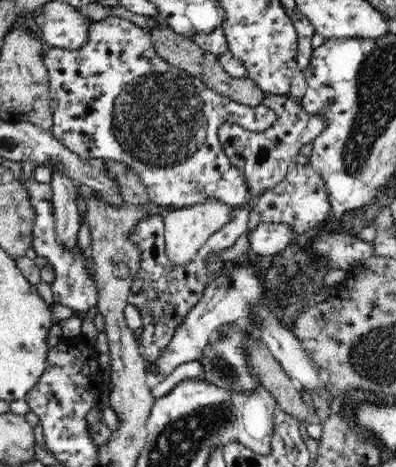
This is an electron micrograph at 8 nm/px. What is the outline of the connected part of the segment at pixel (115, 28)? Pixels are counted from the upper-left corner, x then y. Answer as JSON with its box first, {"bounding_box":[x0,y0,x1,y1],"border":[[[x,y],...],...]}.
{"bounding_box":[43,16,331,235],"border":[[[108,16],[96,23],[90,23],[88,27],[88,36],[86,43],[77,47],[74,50],[62,49],[59,47],[48,47],[43,54],[45,69],[48,72],[49,92],[51,95],[51,109],[53,112],[53,128],[51,133],[64,147],[73,151],[77,156],[83,160],[86,159],[112,159],[114,161],[122,161],[125,163],[136,175],[140,176],[142,183],[147,188],[147,194],[150,203],[161,206],[166,209],[170,205],[176,207],[190,206],[194,202],[205,201],[206,198],[214,197],[220,198],[224,202],[228,202],[232,206],[248,208],[248,211],[256,210],[261,213],[262,222],[280,222],[291,225],[291,228],[296,230],[298,234],[302,235],[306,231],[310,231],[314,225],[323,223],[331,212],[330,198],[328,197],[325,181],[320,173],[309,167],[309,164],[292,163],[288,168],[287,174],[282,181],[279,181],[274,186],[268,186],[263,190],[257,192],[250,192],[250,188],[246,184],[246,178],[242,176],[242,172],[236,165],[232,165],[230,158],[224,153],[221,143],[219,142],[219,129],[224,123],[238,124],[252,132],[263,132],[265,129],[271,127],[272,124],[278,121],[278,112],[270,109],[263,103],[258,107],[250,107],[242,105],[237,101],[232,101],[231,98],[216,93],[213,89],[206,86],[200,78],[194,77],[192,74],[178,69],[170,65],[167,61],[155,52],[155,43],[152,42],[151,34],[134,25],[129,20],[119,16]]]}

